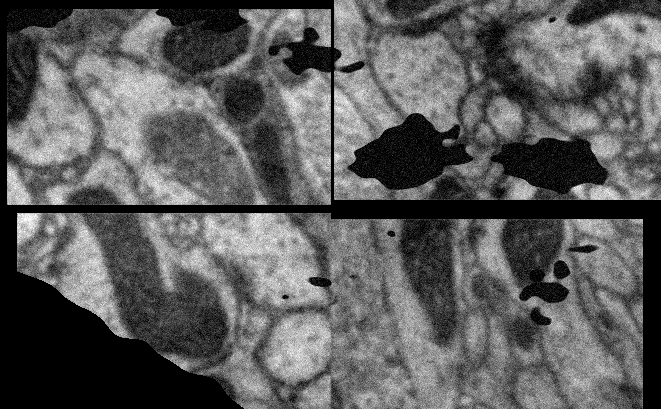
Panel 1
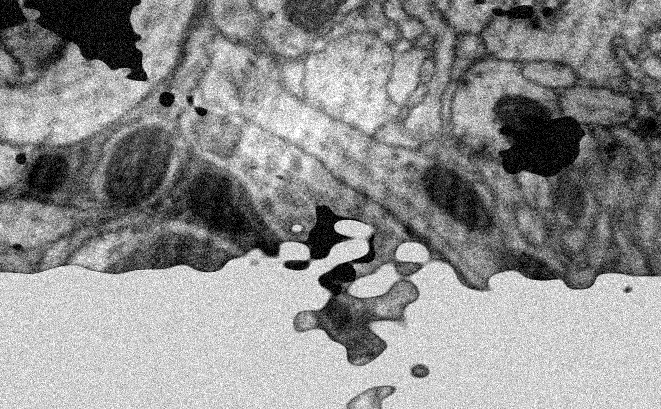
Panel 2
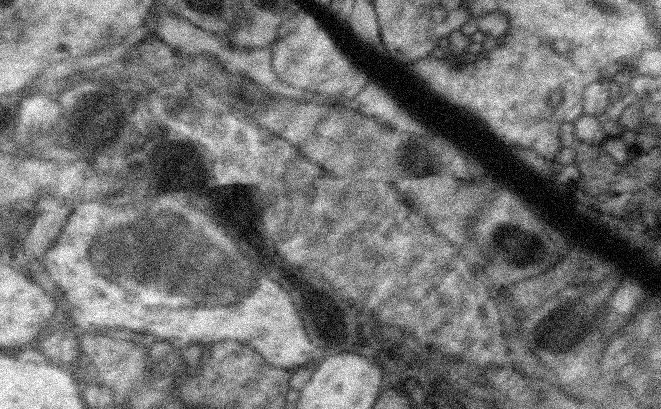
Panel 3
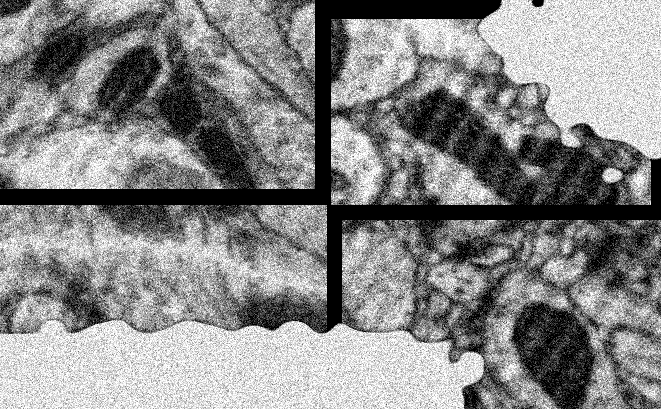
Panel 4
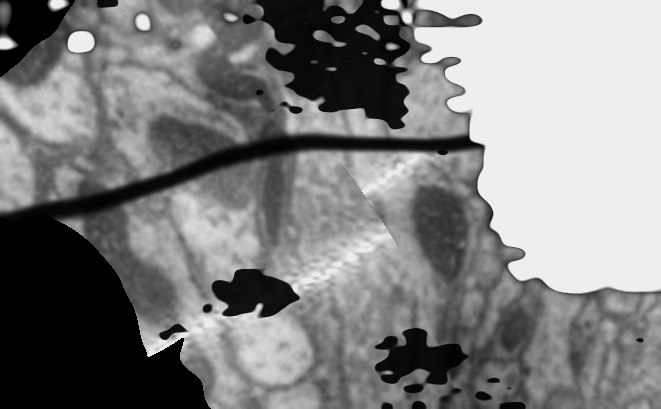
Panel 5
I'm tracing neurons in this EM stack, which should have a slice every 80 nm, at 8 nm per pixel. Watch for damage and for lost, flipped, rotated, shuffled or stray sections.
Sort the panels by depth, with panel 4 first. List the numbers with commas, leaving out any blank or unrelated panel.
4, 1, 5, 2, 3

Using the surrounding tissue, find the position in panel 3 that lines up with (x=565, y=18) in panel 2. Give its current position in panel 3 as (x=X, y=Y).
(x=498, y=67)

